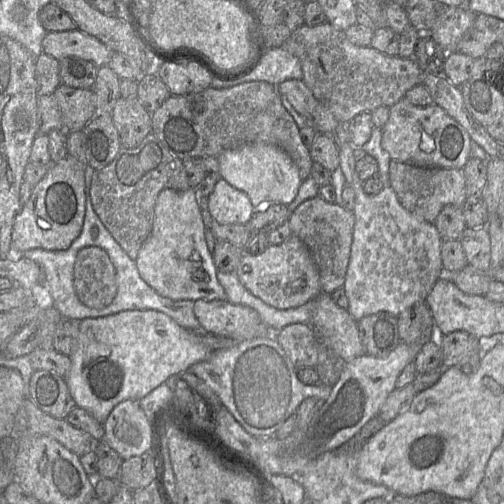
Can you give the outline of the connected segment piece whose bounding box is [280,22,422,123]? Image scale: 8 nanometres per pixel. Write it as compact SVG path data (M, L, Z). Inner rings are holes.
M328 22L302 25L280 47L300 60L304 83L340 123L349 123L359 113L372 112L380 106L391 107L422 80L422 69L414 58L387 55L371 46L354 45L343 31Z

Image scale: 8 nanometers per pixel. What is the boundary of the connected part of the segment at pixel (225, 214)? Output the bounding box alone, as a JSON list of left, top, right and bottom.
[207,178,254,225]

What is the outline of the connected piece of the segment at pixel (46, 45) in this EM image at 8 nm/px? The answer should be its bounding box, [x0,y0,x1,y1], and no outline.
[42,28,113,67]

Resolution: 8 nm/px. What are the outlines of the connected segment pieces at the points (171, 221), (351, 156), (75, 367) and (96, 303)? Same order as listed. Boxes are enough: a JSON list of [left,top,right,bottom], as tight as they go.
[[135,188,226,300],[338,141,444,321],[66,310,211,423],[73,246,118,309]]

